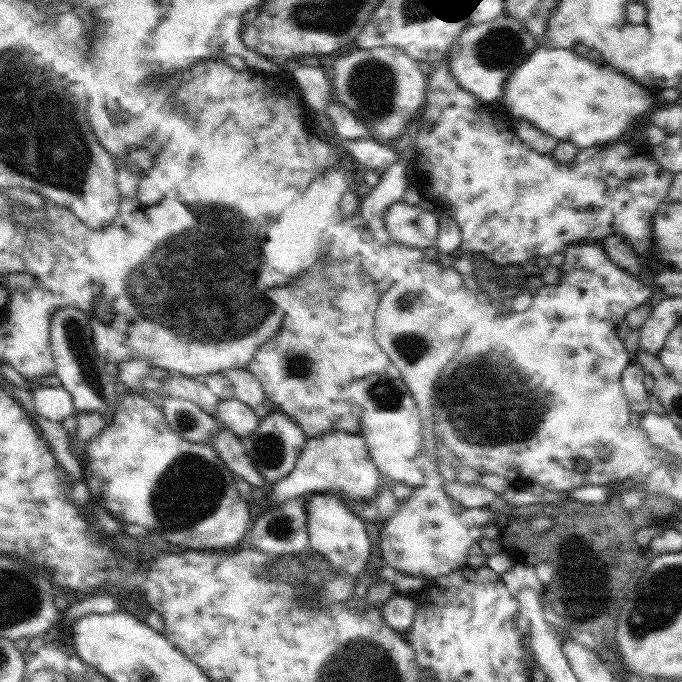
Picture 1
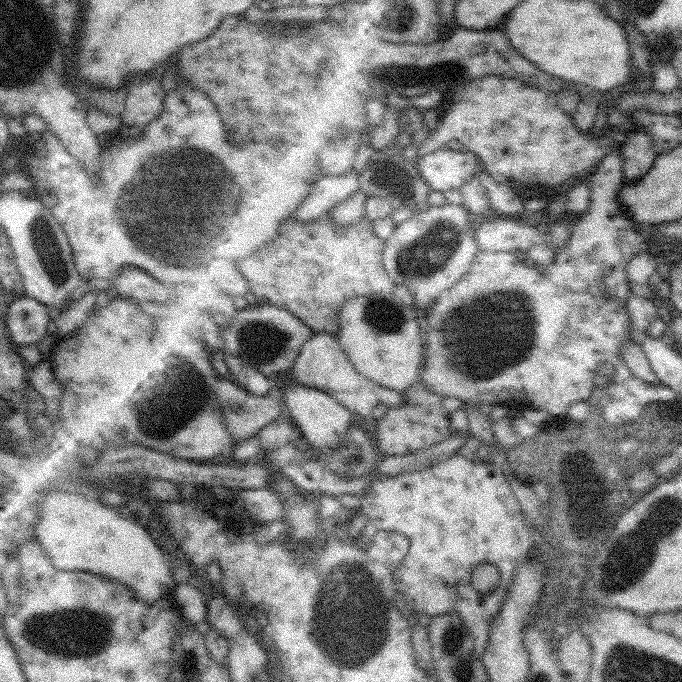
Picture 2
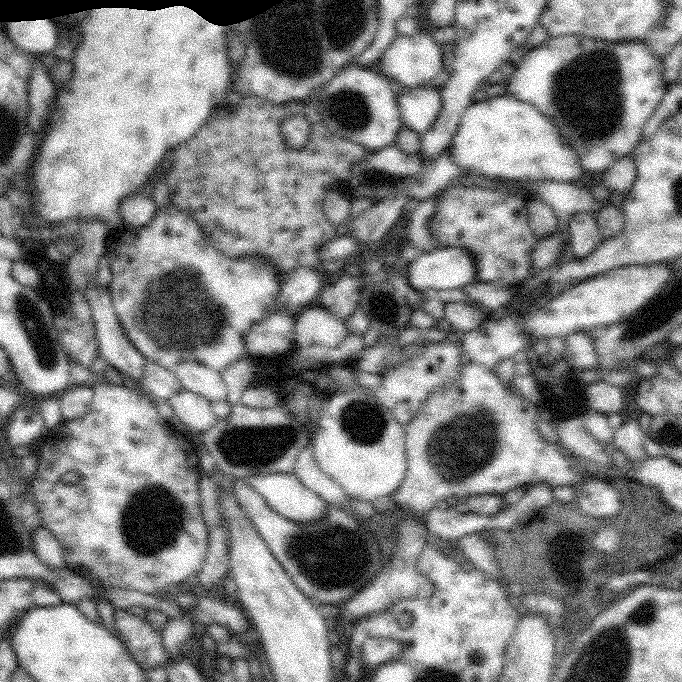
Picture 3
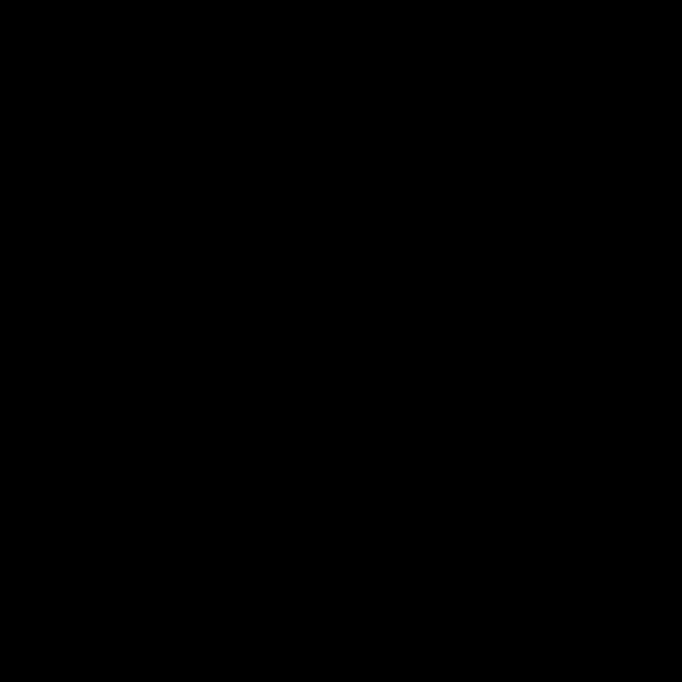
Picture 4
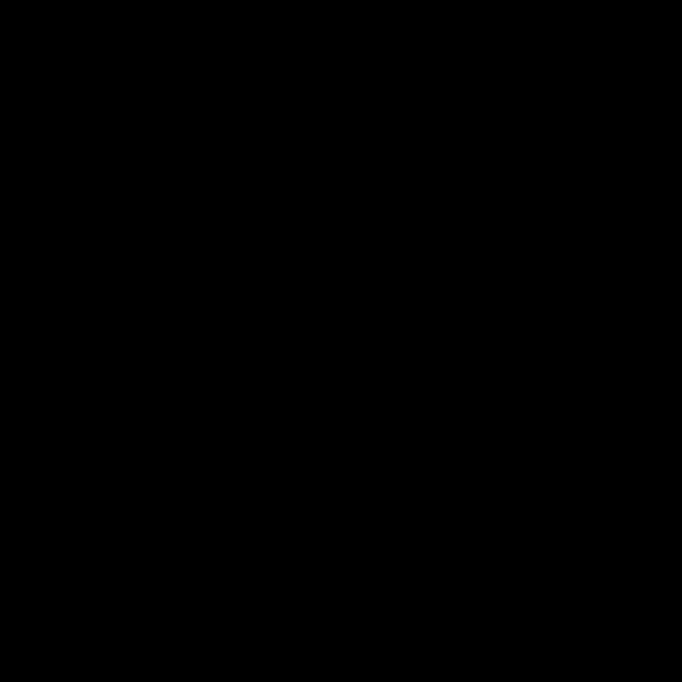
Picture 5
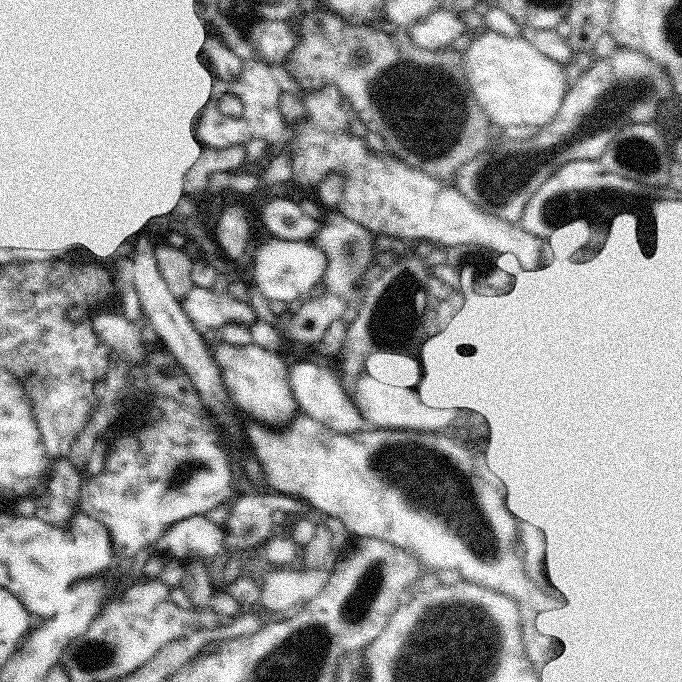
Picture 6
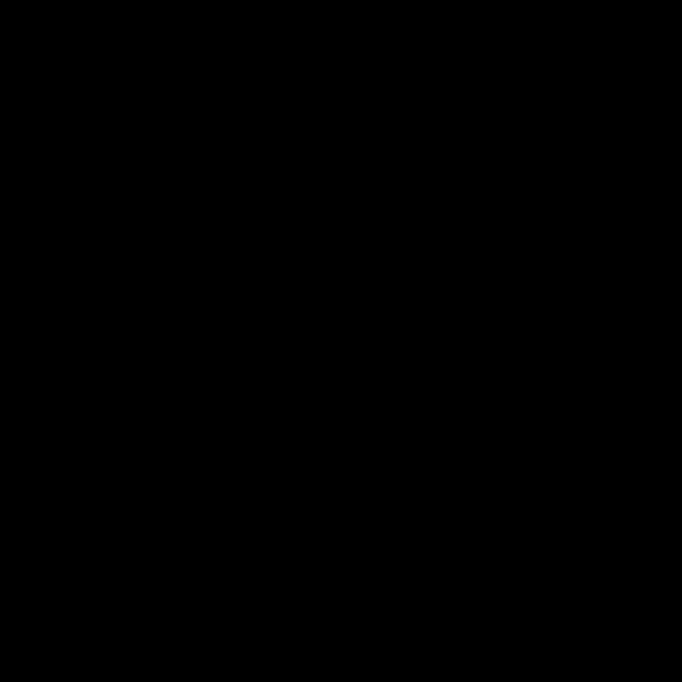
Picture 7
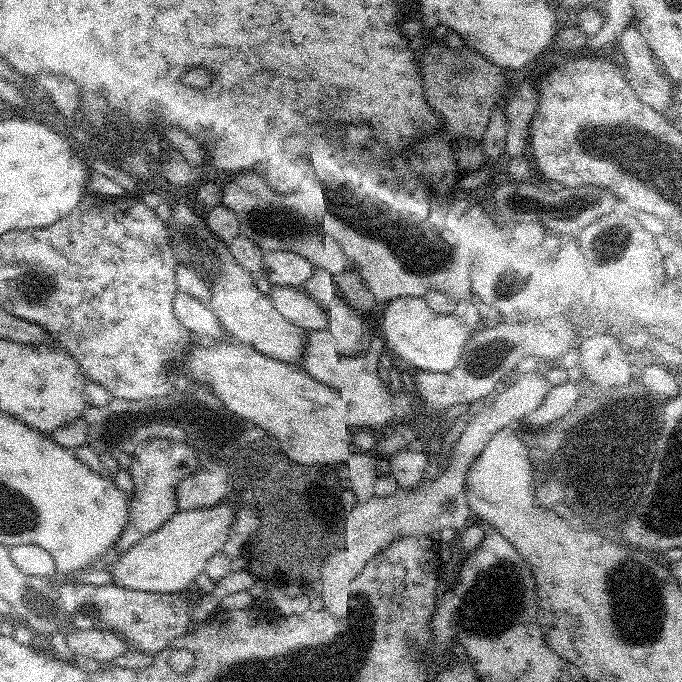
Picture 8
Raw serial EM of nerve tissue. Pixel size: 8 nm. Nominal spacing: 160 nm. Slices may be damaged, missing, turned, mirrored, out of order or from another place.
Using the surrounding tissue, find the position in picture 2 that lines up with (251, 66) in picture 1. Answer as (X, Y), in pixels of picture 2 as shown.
(253, 22)

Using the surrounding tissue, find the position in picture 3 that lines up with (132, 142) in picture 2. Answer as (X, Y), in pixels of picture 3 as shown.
(110, 243)

